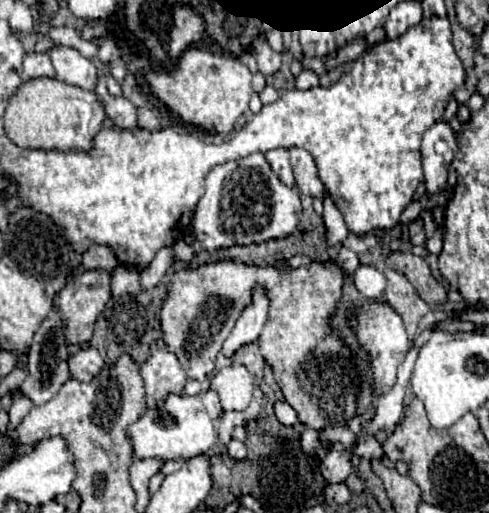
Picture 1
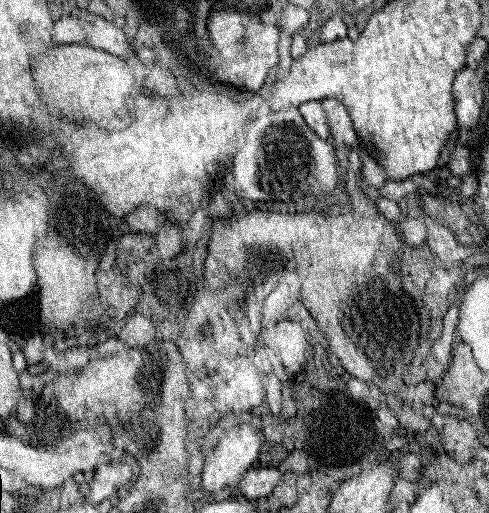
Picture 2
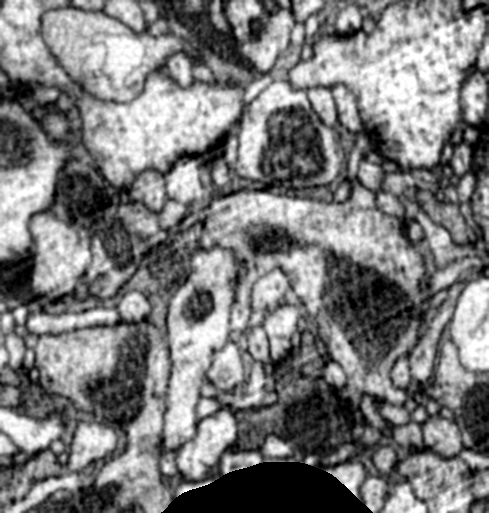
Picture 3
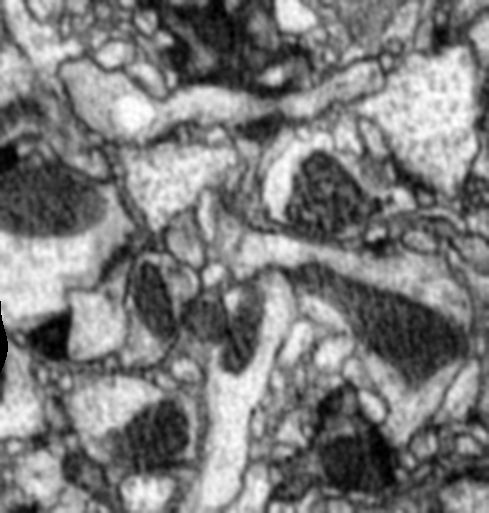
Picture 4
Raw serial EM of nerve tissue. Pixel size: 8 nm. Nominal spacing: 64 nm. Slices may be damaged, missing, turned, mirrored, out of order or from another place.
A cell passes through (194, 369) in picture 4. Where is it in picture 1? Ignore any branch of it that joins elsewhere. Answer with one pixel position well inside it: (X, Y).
(84, 365)

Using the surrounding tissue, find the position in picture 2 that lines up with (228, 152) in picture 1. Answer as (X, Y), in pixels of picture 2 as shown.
(260, 108)

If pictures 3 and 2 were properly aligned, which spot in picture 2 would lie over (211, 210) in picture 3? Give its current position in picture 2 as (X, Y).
(214, 232)

